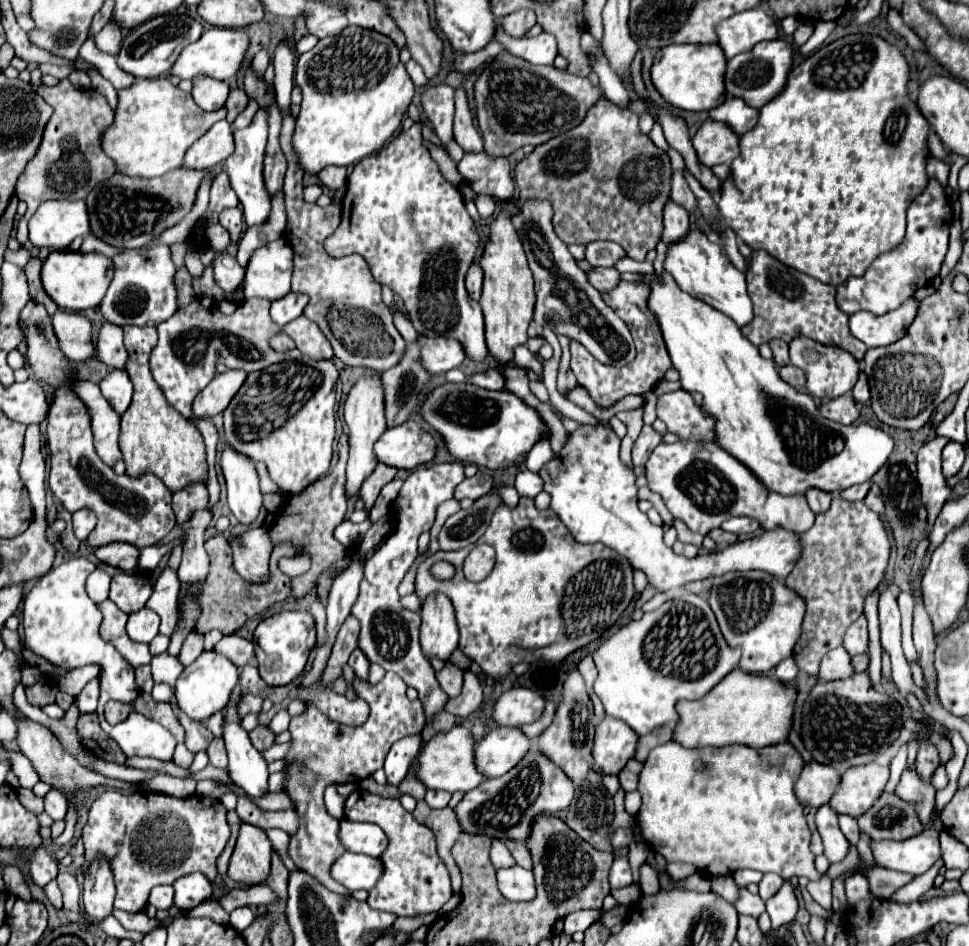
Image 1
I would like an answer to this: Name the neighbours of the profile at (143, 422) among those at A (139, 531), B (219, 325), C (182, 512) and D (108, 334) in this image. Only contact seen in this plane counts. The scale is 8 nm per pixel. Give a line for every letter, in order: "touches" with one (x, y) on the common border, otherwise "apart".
A: touches (154, 474)
B: touches (176, 409)
C: touches (187, 485)
D: touches (125, 348)

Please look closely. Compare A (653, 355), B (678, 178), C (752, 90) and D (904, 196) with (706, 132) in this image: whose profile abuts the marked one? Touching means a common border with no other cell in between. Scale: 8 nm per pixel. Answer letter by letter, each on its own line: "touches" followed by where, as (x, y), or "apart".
A: apart
B: apart
C: apart
D: touches (739, 149)

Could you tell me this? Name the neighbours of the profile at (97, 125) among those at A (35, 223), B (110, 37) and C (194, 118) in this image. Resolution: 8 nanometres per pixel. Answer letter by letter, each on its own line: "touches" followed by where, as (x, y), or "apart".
A: touches (43, 202)
B: apart
C: touches (101, 144)

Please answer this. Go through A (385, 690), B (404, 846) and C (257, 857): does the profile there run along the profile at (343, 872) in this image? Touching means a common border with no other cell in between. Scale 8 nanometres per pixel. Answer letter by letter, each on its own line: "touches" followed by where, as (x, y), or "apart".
A: touches (337, 880)
B: touches (380, 875)
C: apart

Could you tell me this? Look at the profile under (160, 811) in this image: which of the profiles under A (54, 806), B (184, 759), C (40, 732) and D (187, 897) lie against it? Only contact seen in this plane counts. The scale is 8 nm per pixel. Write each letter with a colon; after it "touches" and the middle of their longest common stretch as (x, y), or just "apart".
A: apart
B: apart
C: touches (123, 790)
D: touches (192, 873)

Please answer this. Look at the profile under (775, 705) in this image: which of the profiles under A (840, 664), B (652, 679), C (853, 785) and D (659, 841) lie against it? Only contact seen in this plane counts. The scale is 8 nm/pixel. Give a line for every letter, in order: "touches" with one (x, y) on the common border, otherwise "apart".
A: apart
B: touches (700, 697)
C: apart
D: touches (726, 745)

